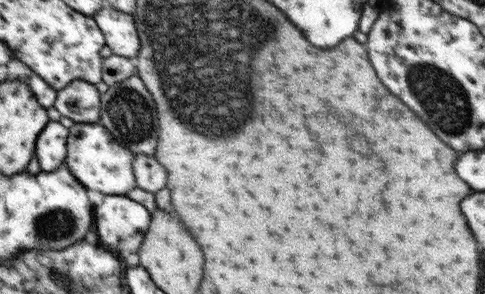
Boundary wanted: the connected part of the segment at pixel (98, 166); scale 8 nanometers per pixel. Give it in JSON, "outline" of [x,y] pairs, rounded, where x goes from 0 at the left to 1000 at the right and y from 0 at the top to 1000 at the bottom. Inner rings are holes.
{"outline":[[[157,418],[146,435],[140,497],[140,561],[179,643],[202,646],[214,663],[262,667],[270,646],[285,639],[278,524],[274,510],[258,503],[258,490],[233,463],[225,432],[208,418]]]}

